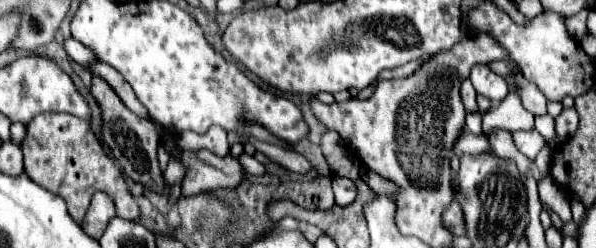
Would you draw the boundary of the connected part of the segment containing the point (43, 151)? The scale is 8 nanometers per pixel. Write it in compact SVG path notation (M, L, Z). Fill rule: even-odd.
M71 114L37 116L27 126L27 136L21 142L21 150L25 156L25 174L35 184L61 196L67 202L69 214L77 224L83 222L91 196L97 190L107 190L107 194L115 200L119 218L135 220L139 216L139 208L131 198L117 164L107 156L103 144L95 138L89 124L81 118Z

